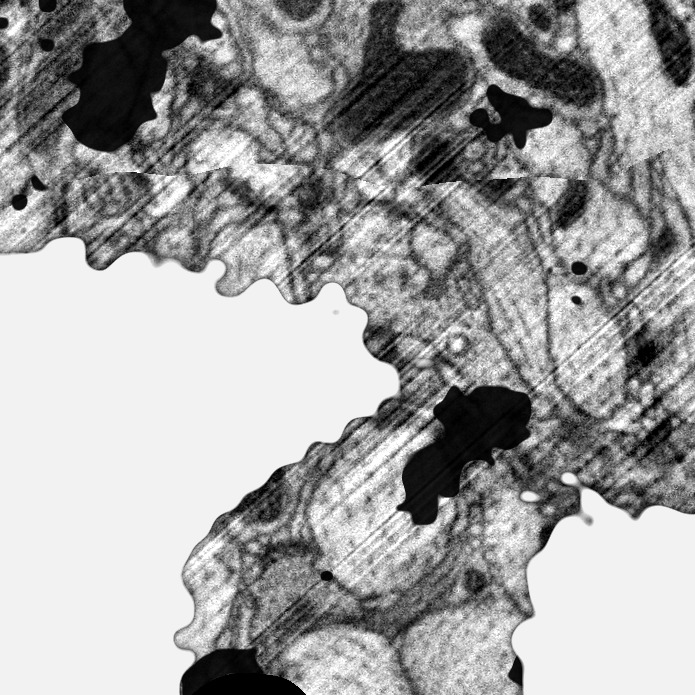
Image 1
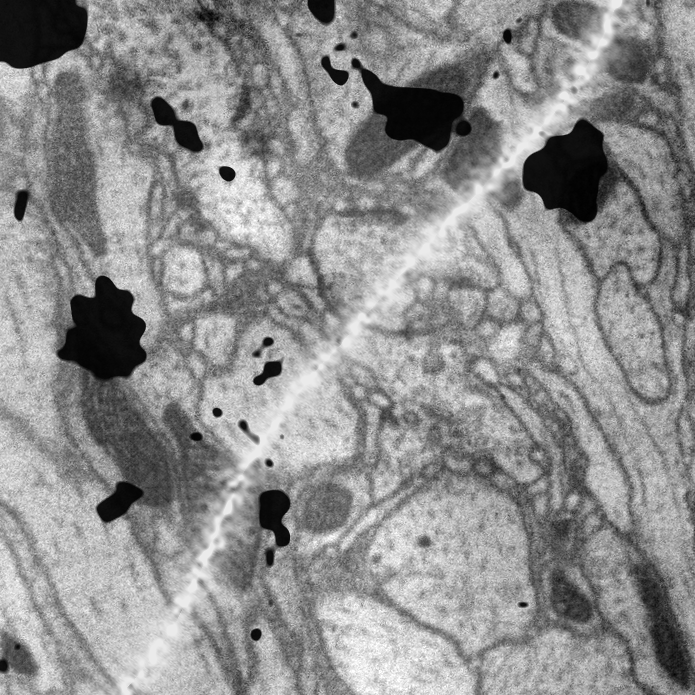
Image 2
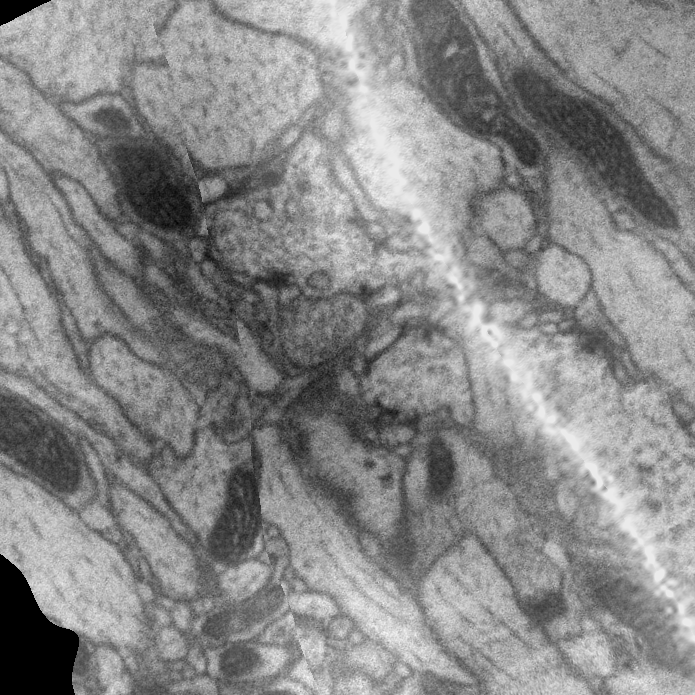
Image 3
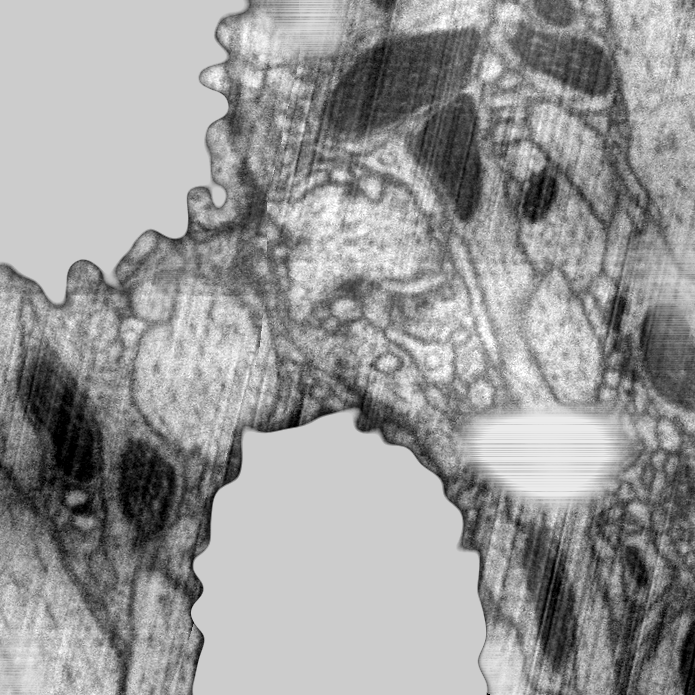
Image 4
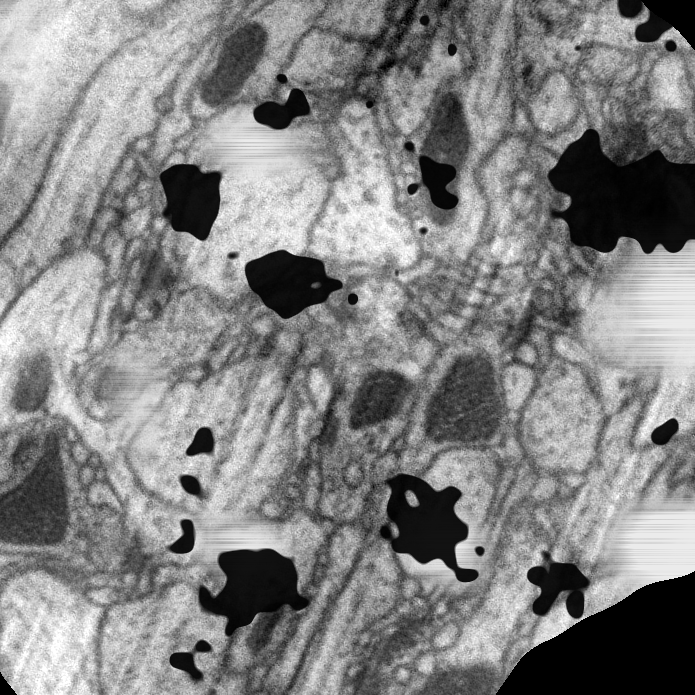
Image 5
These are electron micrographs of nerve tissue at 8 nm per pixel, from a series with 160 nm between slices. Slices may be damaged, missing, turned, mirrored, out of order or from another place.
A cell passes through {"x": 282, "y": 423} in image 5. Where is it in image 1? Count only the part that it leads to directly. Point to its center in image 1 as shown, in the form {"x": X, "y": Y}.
{"x": 381, "y": 518}

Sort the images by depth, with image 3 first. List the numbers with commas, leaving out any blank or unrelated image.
3, 2, 4, 1, 5

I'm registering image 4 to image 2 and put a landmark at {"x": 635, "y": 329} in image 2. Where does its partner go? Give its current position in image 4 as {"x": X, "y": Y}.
{"x": 569, "y": 347}

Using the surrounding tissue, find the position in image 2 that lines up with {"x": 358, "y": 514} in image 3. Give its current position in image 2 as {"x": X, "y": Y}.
{"x": 461, "y": 151}

